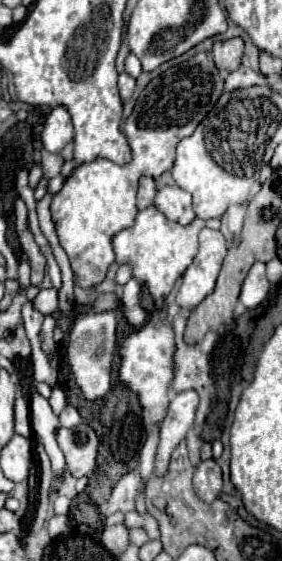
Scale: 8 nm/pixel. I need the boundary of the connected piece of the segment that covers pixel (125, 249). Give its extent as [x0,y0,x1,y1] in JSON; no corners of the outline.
[112,205,204,303]

